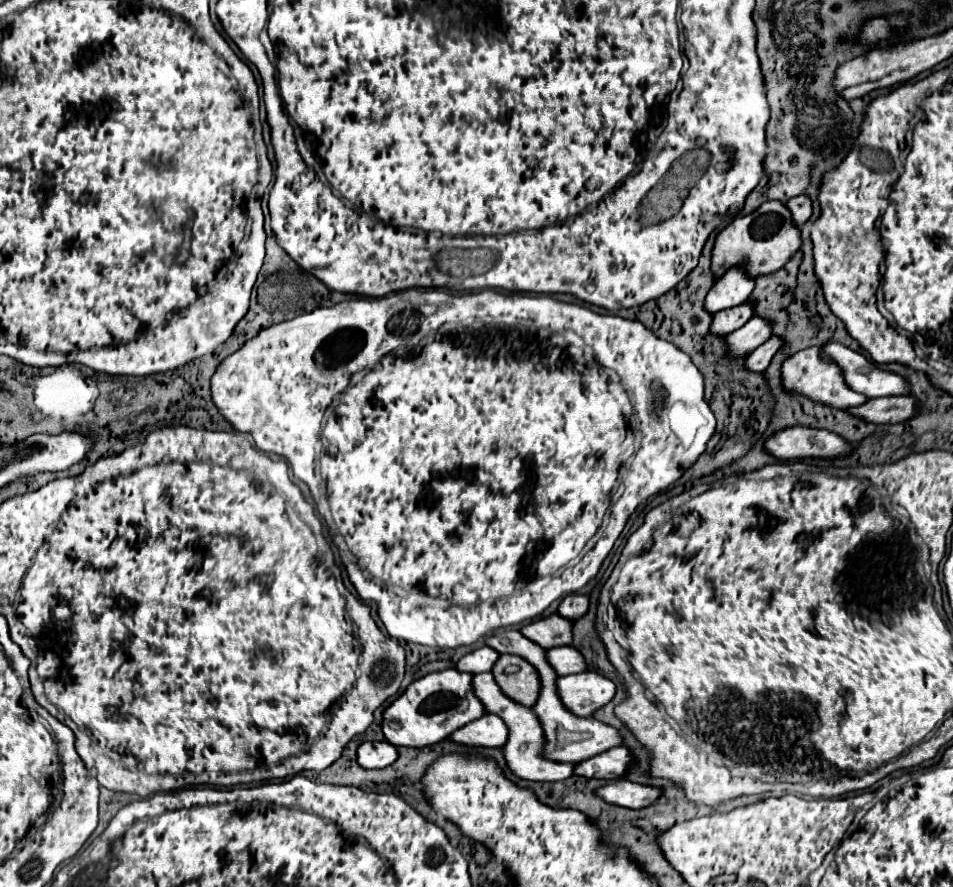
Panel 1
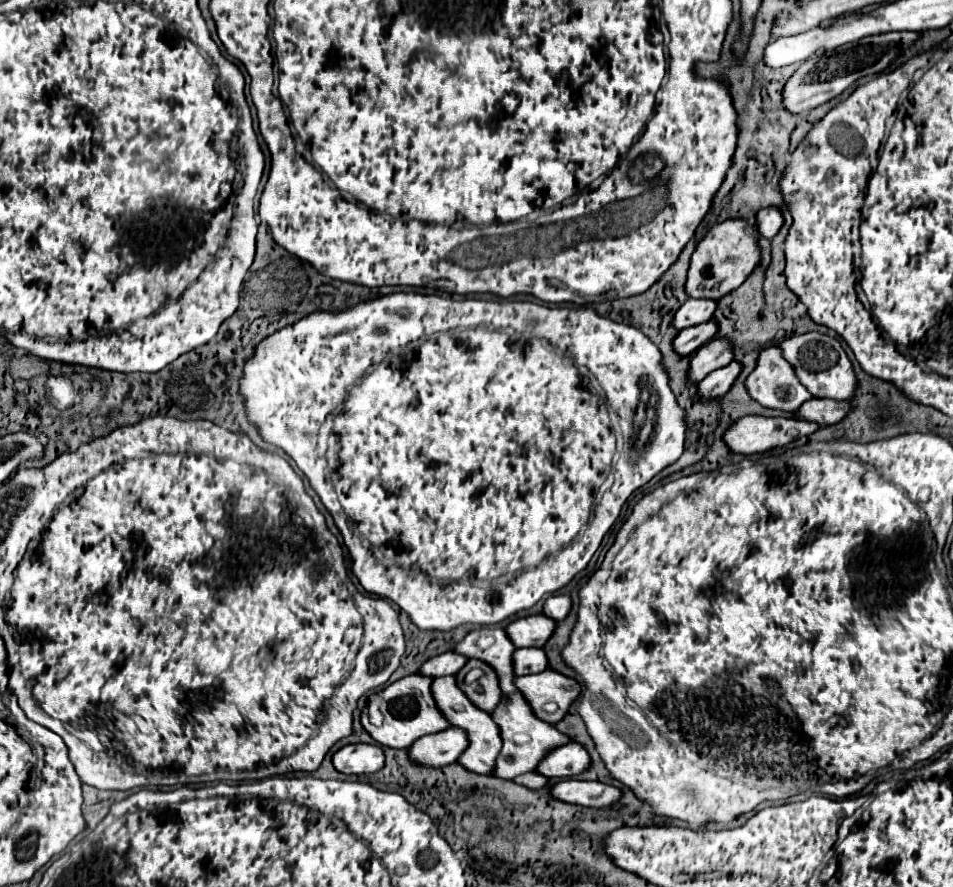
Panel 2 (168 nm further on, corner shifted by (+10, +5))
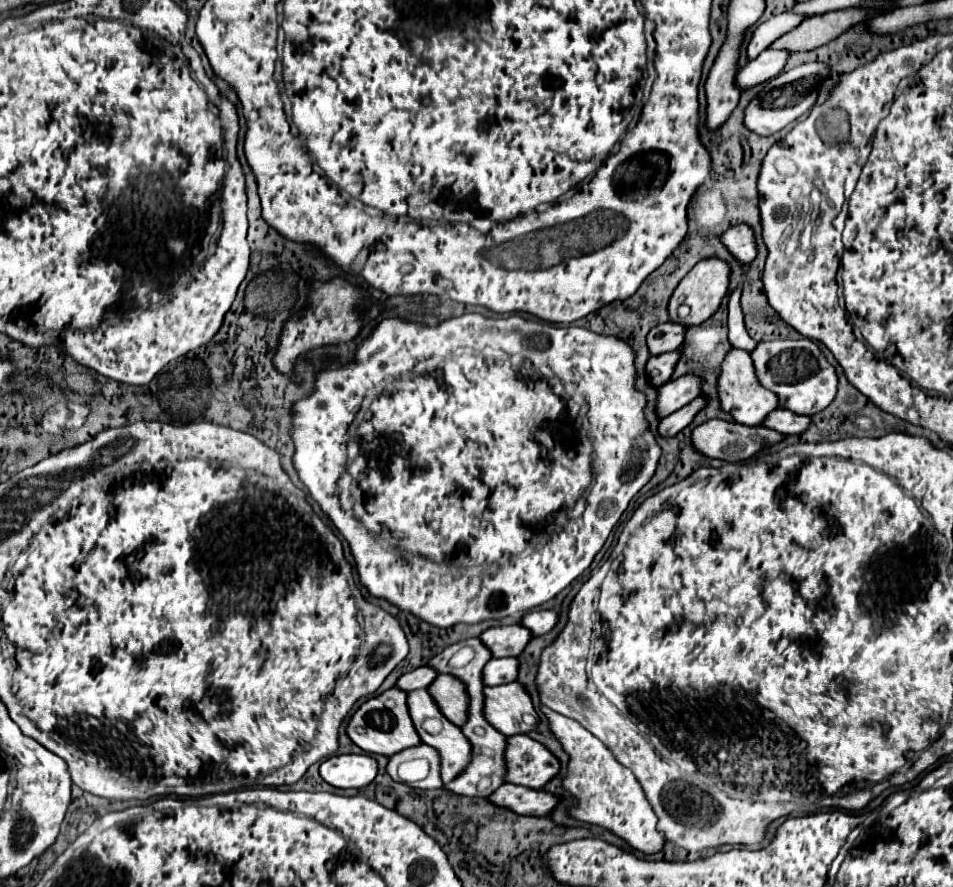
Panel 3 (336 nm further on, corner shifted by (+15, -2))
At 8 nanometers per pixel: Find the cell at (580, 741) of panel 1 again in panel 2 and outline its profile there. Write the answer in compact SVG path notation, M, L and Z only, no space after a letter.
M508 684L508 688L502 690L502 692L504 692L502 700L500 700L498 708L492 712L492 718L498 724L502 740L504 740L504 746L502 746L502 752L498 756L494 776L512 780L518 774L534 770L548 752L552 752L554 748L558 748L562 744L568 744L572 740L566 734L562 734L554 724L538 720L538 716L534 716L534 712L530 712L530 704L526 704L524 696L516 688L512 688Z

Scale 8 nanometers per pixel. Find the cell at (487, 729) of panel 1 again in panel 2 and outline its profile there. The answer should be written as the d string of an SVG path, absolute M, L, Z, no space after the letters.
M448 728L438 734L422 736L410 746L410 760L424 766L446 766L456 762L458 756L466 750L466 732L460 728Z

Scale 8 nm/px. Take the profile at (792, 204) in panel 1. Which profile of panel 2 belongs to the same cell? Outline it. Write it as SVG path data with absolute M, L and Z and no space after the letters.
M768 206L768 208L762 208L758 214L758 228L760 228L760 234L768 240L772 240L778 230L782 228L784 224L784 216L782 216L782 210L778 206Z

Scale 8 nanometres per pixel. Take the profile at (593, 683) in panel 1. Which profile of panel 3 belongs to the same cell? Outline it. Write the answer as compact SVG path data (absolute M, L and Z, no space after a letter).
M521 683L497 685L483 689L483 711L491 727L497 727L503 735L517 735L535 729L539 717L535 713L531 697Z

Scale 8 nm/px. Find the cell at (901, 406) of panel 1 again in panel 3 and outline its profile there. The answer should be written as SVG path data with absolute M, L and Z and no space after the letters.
M777 409L765 417L763 425L781 435L793 435L793 433L803 433L809 427L809 417L801 417L801 415L793 415L793 411Z

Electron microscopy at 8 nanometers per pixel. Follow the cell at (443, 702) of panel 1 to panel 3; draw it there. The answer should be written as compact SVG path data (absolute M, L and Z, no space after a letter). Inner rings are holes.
M393 687L393 689L387 689L385 693L365 701L351 717L349 725L347 725L347 737L357 745L361 747L365 753L377 753L377 755L385 755L385 757L391 757L407 747L415 747L419 745L419 735L413 727L413 721L409 717L409 711L407 711L407 693ZM357 727L365 727L365 733L359 733Z

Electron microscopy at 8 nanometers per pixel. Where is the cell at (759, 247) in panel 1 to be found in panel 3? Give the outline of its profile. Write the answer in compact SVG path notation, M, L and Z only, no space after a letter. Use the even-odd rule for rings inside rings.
M703 259L703 261L699 261L683 277L683 281L677 285L677 289L673 291L671 301L669 301L669 321L679 323L683 327L701 325L703 321L707 321L719 309L719 305L721 305L723 297L727 295L727 291L729 291L729 267L727 267L727 263L721 261L721 259ZM679 305L689 305L689 309L691 309L685 319L677 317L677 307Z

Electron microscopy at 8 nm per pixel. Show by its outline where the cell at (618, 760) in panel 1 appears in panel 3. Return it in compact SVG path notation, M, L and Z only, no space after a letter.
M527 735L507 737L505 747L505 783L541 789L551 777L559 773L559 761L547 747Z

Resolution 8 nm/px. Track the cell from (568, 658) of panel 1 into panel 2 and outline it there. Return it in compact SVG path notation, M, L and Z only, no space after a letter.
M518 648L514 652L514 670L518 676L538 674L548 668L548 660L542 648Z

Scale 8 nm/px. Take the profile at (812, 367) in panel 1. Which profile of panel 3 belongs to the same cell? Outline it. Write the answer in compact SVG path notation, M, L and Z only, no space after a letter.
M731 349L729 355L725 355L725 359L721 363L721 373L717 379L717 393L719 393L721 409L725 413L729 413L741 425L761 425L763 419L773 409L777 409L777 403L779 403L777 395L773 395L771 391L767 391L765 387L759 385L759 381L755 379L751 355L741 349Z

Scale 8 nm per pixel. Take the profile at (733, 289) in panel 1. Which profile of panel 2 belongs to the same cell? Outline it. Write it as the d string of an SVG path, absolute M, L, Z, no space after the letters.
M690 298L676 312L674 326L678 330L684 330L688 326L702 324L702 322L710 320L710 316L714 316L716 306L718 306L718 302L714 302L714 300L694 300L694 298Z

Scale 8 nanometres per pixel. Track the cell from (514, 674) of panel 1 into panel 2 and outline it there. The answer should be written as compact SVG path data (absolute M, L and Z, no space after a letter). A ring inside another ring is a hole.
M468 660L466 668L462 668L464 678L458 682L460 688L468 694L468 698L482 710L492 712L492 708L496 704L500 704L502 700L502 690L500 690L500 682L498 682L498 674L494 672L494 668L482 660ZM476 670L480 676L472 682L466 682L466 676Z

